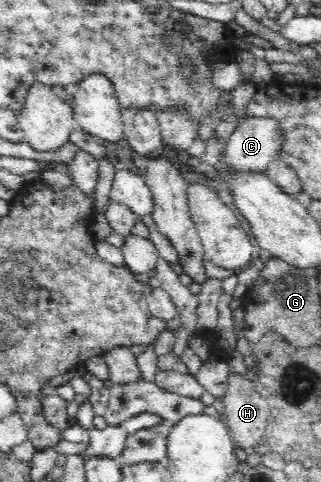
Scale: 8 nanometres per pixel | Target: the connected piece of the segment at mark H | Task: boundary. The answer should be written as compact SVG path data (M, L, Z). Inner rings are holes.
M231 374L223 395L224 422L236 447L254 447L263 437L270 419L270 403L247 377Z

